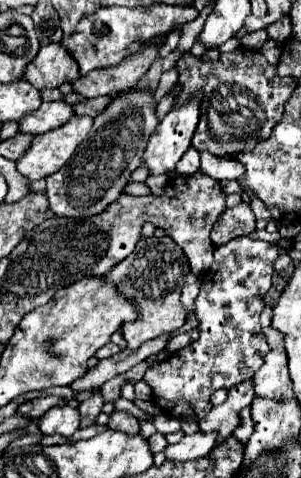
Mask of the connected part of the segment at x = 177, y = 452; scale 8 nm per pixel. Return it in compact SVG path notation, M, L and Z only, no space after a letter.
M196 432L190 436L184 436L178 444L170 444L164 452L168 460L192 460L208 456L210 450L216 444L216 432Z

